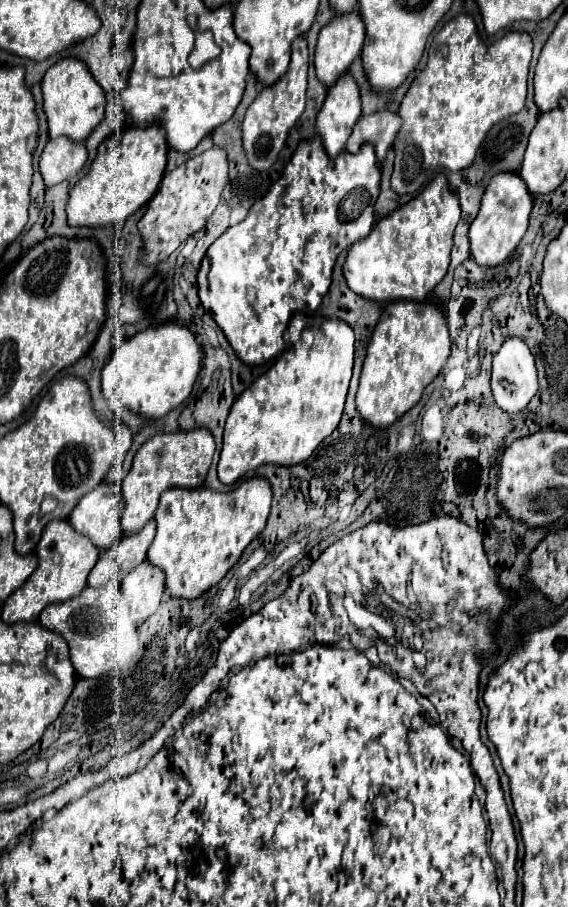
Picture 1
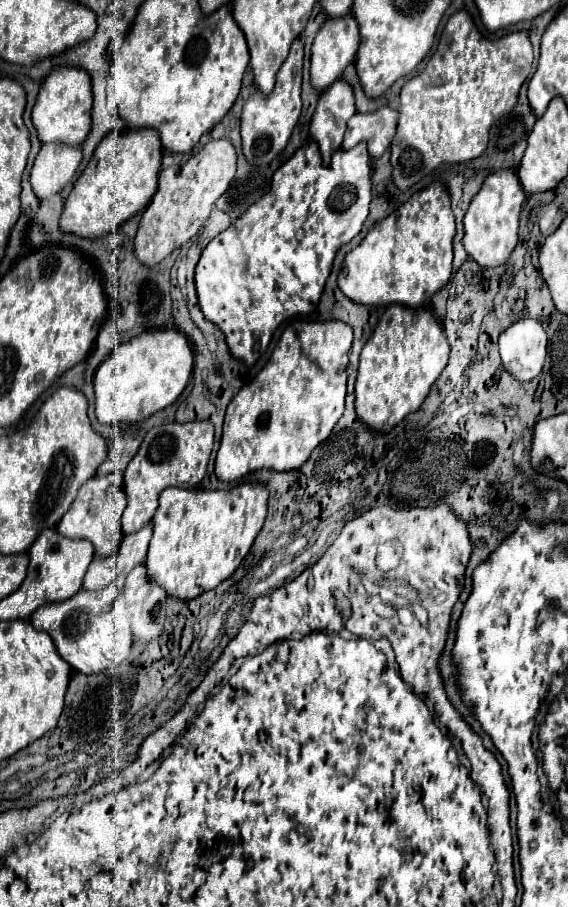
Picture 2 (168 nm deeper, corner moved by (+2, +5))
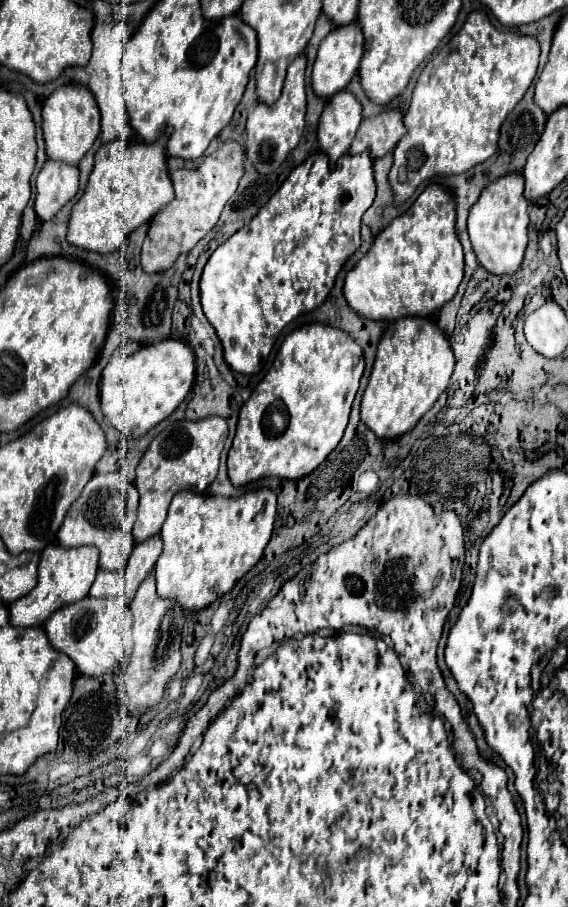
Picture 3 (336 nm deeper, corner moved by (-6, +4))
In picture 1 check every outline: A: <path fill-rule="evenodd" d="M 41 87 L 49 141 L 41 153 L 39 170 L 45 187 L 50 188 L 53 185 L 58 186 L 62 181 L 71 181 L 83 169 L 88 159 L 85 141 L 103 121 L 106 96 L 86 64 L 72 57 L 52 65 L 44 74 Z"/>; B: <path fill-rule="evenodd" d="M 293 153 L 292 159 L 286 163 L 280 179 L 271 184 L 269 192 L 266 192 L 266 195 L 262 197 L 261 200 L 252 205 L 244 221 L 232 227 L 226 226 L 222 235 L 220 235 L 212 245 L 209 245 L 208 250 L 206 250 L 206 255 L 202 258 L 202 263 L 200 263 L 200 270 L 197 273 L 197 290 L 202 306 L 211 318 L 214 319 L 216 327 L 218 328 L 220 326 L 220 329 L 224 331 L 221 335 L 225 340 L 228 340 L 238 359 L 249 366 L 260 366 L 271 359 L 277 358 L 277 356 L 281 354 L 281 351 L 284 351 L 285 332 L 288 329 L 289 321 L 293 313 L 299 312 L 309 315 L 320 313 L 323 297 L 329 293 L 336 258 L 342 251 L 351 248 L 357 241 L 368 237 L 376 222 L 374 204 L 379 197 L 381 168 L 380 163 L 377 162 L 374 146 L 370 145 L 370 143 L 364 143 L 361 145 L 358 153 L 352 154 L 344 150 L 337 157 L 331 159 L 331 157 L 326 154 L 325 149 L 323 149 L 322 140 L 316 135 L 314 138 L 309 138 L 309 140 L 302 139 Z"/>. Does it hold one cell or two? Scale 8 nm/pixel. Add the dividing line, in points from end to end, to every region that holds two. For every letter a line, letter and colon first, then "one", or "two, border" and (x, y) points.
A: two, border (49, 140), (57, 136), (65, 136), (75, 142), (84, 142)
B: one

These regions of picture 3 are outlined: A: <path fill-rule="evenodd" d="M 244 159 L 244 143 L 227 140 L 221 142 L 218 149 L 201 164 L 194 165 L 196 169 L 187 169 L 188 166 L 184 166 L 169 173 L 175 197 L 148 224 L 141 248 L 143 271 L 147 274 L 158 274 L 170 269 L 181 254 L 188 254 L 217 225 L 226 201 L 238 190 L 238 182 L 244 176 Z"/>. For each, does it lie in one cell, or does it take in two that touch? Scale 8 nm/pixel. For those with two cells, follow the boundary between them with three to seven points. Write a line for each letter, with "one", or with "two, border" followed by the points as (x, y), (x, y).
A: one

